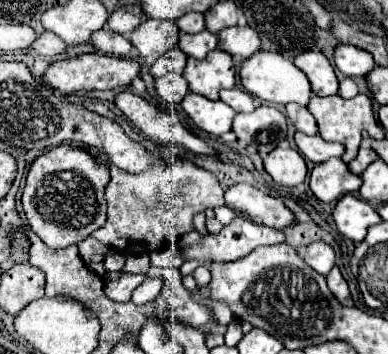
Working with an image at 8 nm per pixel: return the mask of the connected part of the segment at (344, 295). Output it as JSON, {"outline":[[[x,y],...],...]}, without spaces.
{"outline":[[[336,266],[330,270],[330,274],[326,276],[326,280],[328,280],[328,288],[336,296],[336,300],[340,304],[344,304],[344,306],[352,306],[352,298],[350,298],[348,284],[346,284],[346,280],[342,278],[342,274],[340,274],[340,270]]]}

